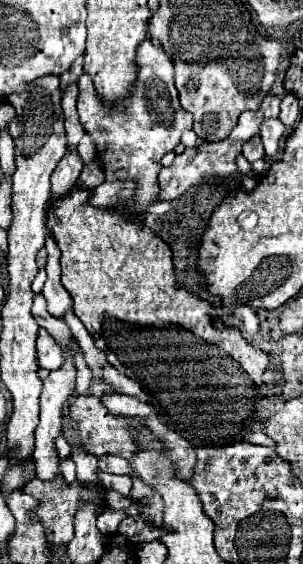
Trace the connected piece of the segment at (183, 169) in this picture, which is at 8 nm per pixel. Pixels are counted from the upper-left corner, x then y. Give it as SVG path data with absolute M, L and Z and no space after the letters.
M268 95L260 109L258 111L244 111L238 119L238 125L232 129L230 137L224 139L224 141L218 141L218 143L200 143L198 147L192 147L192 149L186 149L182 155L176 155L174 163L170 167L164 167L160 171L160 177L158 177L158 185L160 185L160 201L170 201L170 199L176 199L180 197L188 187L204 181L206 177L228 177L236 171L234 167L234 157L242 153L242 145L244 141L248 141L250 137L258 135L260 133L260 125L264 119L270 119L270 117L278 117L280 113L280 97L276 95Z

